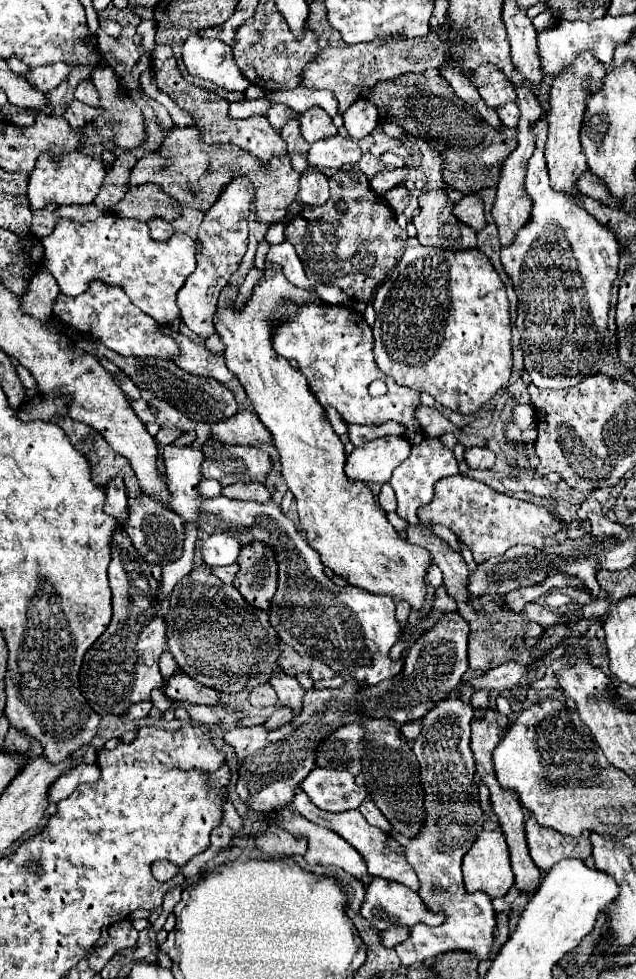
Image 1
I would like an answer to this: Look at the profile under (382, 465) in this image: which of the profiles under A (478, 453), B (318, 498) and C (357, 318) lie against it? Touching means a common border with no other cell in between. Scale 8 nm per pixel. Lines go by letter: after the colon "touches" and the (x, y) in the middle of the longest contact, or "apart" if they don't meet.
A: apart
B: touches (347, 477)
C: touches (408, 440)

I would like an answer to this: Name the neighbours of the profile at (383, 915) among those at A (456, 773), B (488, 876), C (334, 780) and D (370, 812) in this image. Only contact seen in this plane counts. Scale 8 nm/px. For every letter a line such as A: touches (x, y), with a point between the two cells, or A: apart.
A: touches (432, 911)
B: apart
C: apart
D: apart

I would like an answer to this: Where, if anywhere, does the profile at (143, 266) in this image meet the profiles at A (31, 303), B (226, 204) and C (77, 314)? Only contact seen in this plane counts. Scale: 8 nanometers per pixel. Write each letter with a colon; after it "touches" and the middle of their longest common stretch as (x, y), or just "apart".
A: touches (53, 278)
B: touches (185, 280)
C: touches (123, 292)

